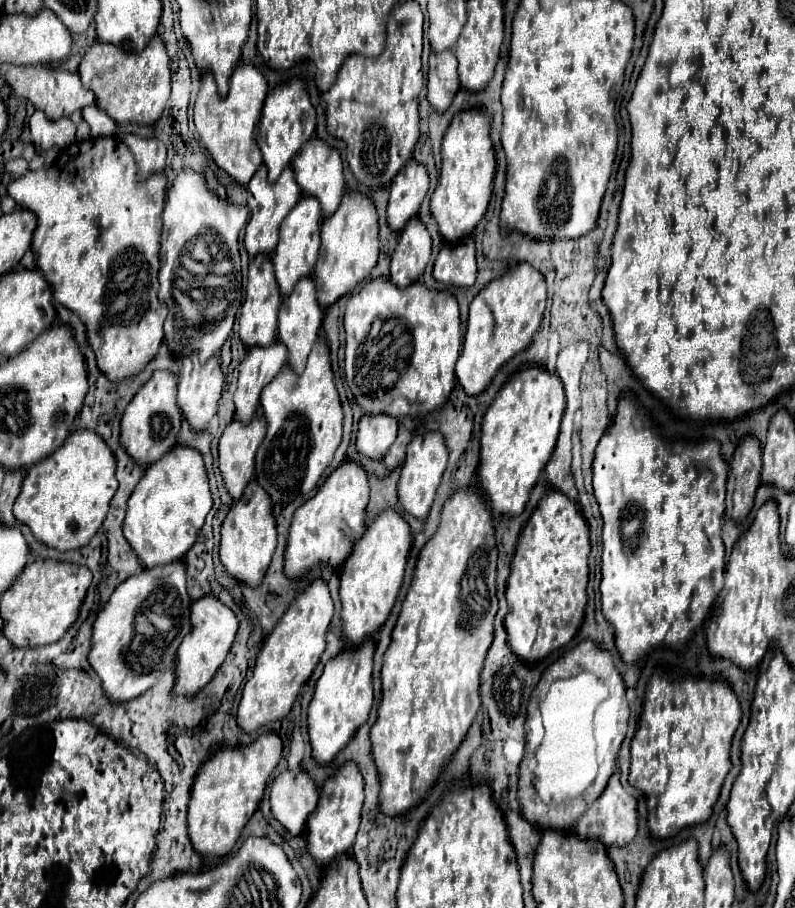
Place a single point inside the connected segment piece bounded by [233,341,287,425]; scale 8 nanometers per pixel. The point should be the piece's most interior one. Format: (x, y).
(262, 364)

